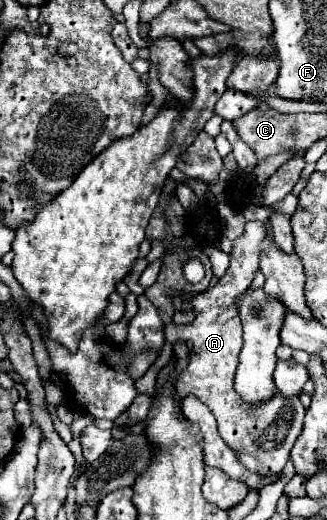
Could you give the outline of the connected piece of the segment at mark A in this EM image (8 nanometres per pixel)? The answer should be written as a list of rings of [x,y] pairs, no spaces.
[[[247,222],[243,236],[233,240],[233,248],[229,252],[231,262],[227,272],[219,278],[219,282],[213,288],[191,298],[189,304],[193,306],[195,320],[187,326],[166,325],[165,337],[172,345],[177,341],[193,342],[189,362],[175,382],[179,398],[195,396],[205,406],[209,406],[217,420],[219,436],[233,450],[233,454],[237,454],[239,462],[243,462],[243,466],[255,474],[269,476],[279,474],[285,462],[289,460],[289,452],[303,428],[305,408],[299,398],[283,398],[281,394],[275,394],[271,402],[263,402],[263,406],[255,406],[255,410],[251,410],[251,406],[243,406],[243,398],[239,398],[239,394],[233,388],[237,356],[243,344],[243,330],[235,300],[241,292],[245,292],[251,286],[251,280],[259,270],[261,242],[263,222]]]

